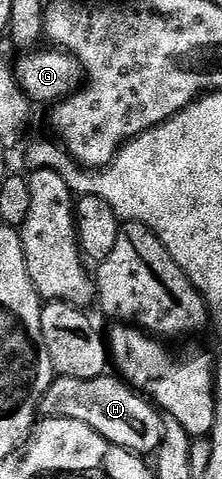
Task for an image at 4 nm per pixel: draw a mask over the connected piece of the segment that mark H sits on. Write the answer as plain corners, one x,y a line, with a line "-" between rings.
112,375
95,379
57,377
49,384
39,409
46,418
66,417
72,421
87,423
87,427
103,435
103,439
129,450
130,453
153,455
163,439
165,421
138,390
137,393
131,386
124,385
119,378

